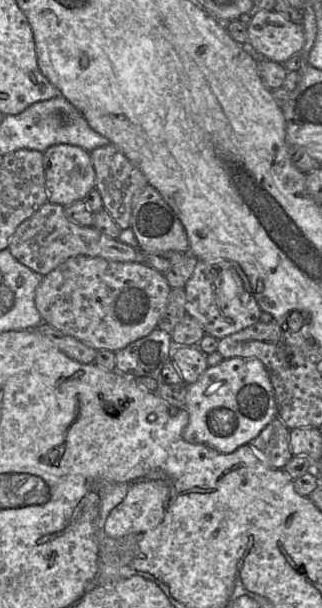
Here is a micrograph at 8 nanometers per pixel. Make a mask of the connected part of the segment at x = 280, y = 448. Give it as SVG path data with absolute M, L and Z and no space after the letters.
M277 417L250 444L269 466L283 469L293 457L289 431Z

